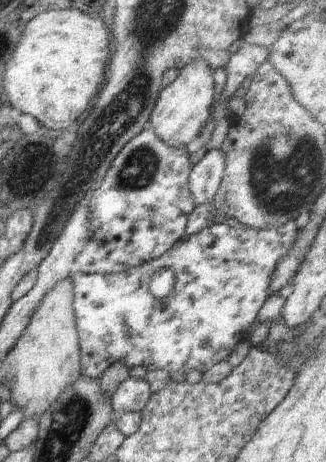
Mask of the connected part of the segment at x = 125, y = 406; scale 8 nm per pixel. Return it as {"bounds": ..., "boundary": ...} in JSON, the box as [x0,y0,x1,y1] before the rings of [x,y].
{"bounds":[112,377,152,415],"boundary":[[[127,377],[112,394],[112,410],[117,415],[136,412],[140,413],[152,395],[146,380]]]}

